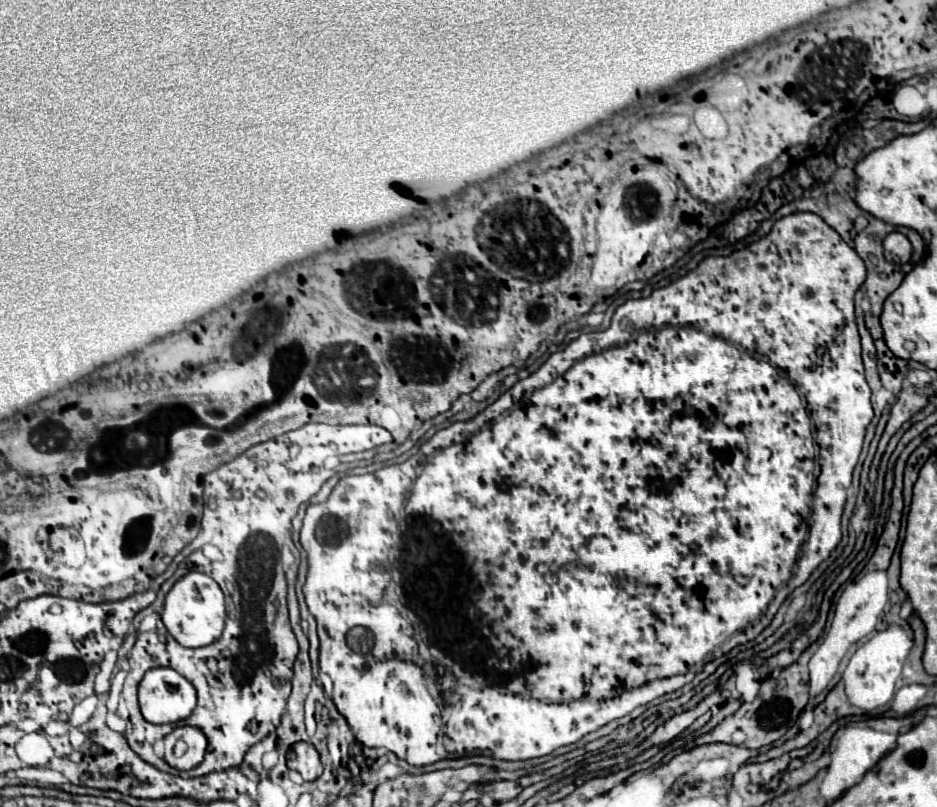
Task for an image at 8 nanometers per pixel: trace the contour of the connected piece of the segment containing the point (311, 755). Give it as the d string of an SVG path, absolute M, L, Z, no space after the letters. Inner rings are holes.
M294 743L286 753L288 767L298 771L304 781L314 781L322 775L318 751L310 743Z

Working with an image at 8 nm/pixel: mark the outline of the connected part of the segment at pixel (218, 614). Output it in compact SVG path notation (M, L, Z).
M190 571L184 577L180 577L170 593L166 595L164 609L162 609L162 621L168 629L168 633L184 647L206 647L220 639L226 619L226 607L224 607L224 593L218 587L218 583L208 577L206 573Z

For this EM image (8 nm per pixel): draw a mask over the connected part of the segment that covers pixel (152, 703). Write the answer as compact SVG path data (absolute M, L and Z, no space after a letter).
M170 667L150 669L138 687L140 711L150 723L184 721L196 707L194 685Z

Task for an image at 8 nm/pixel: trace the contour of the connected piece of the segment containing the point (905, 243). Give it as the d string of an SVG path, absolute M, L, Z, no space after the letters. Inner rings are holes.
M894 231L884 239L884 257L888 263L904 265L910 261L910 255L912 255L912 243L908 241L906 235Z

